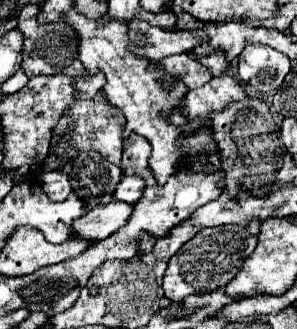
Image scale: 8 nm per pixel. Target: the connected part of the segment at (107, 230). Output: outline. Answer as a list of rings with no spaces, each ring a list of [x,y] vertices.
[[[113,200],[105,206],[93,208],[89,214],[81,216],[77,222],[73,222],[73,234],[87,242],[99,242],[105,240],[109,234],[117,232],[131,216],[133,206]]]

